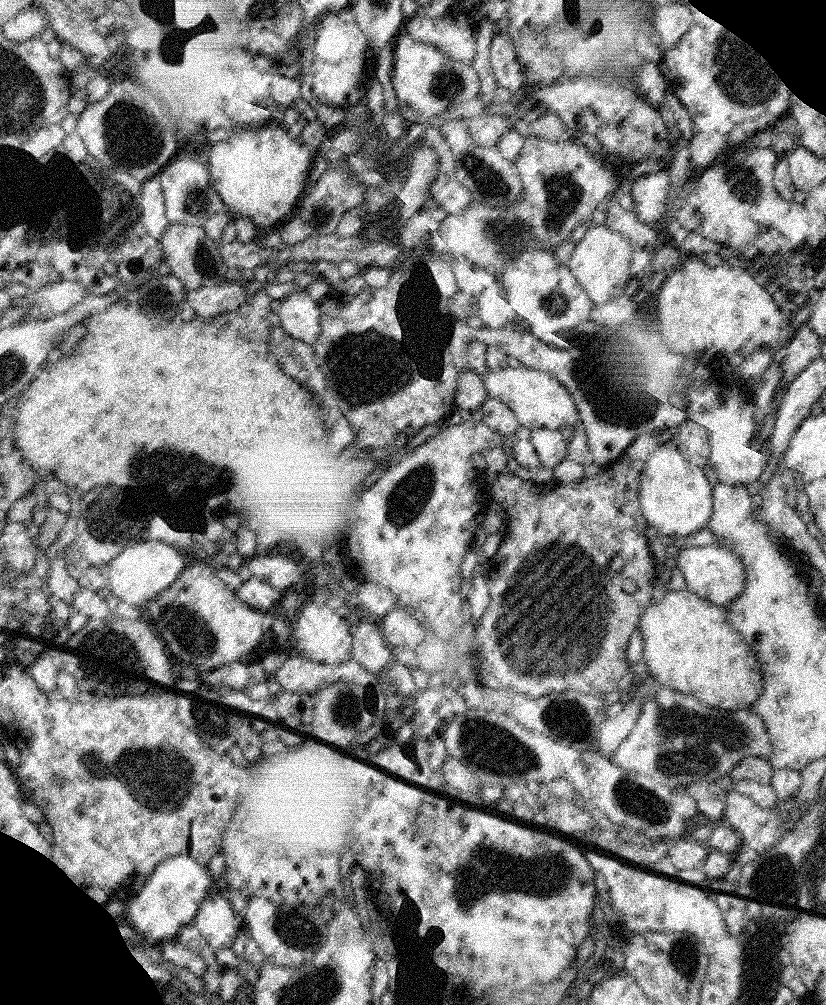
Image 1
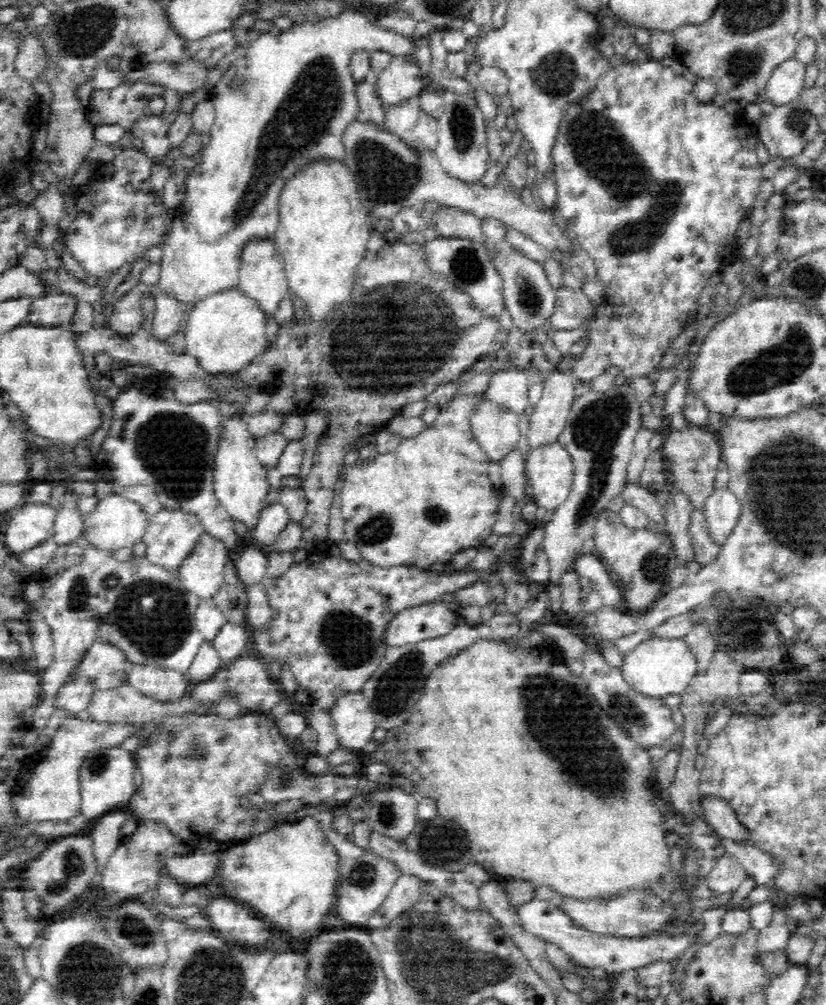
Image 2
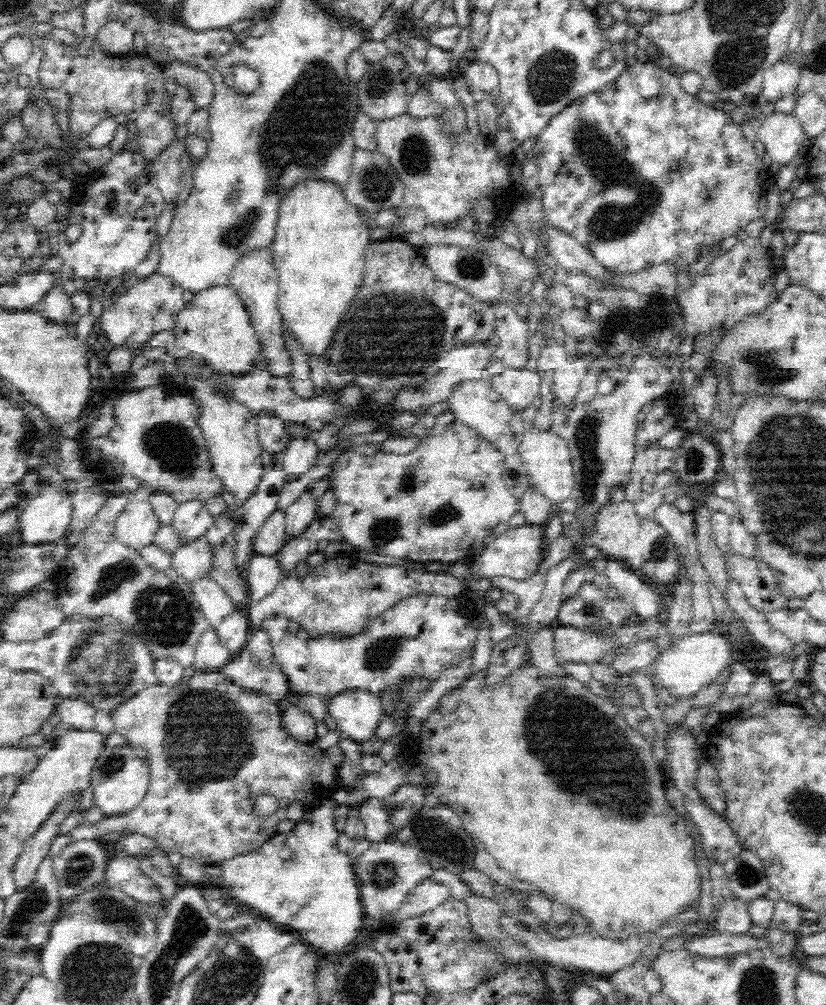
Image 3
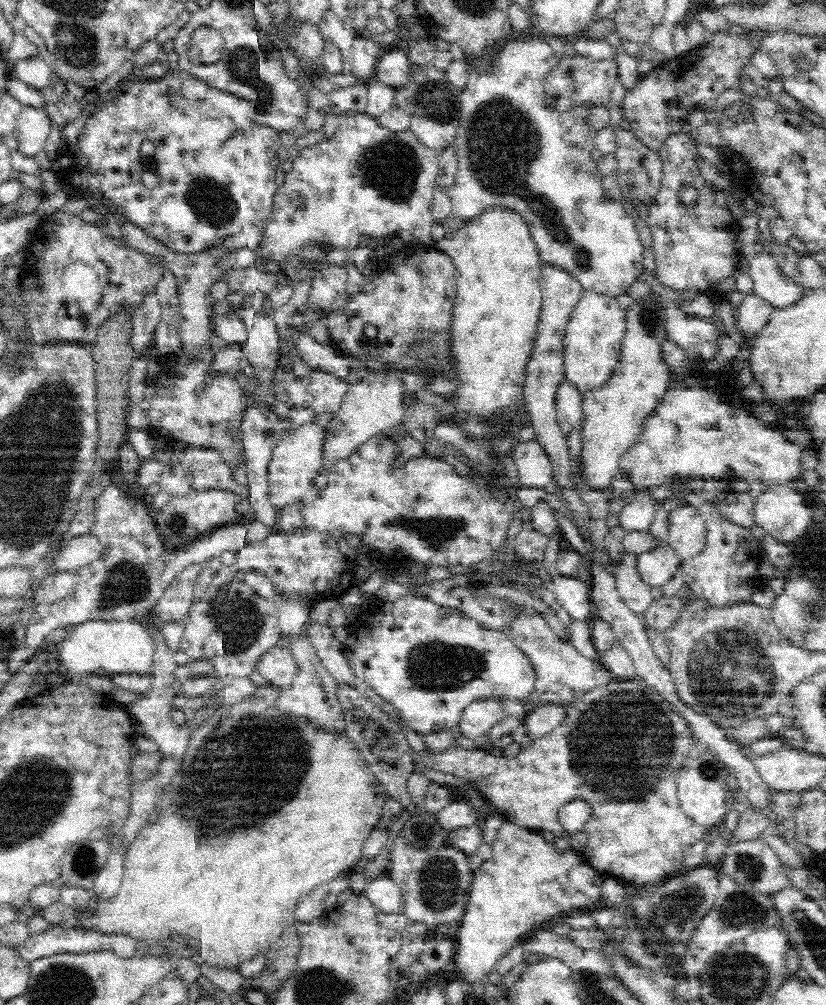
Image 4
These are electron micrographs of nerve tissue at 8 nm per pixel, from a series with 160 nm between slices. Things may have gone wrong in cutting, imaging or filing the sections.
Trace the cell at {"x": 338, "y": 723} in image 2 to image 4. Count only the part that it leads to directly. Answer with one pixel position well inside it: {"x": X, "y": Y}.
{"x": 478, "y": 718}

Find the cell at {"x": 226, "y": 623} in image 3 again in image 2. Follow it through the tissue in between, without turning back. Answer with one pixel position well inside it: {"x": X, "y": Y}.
{"x": 229, "y": 642}

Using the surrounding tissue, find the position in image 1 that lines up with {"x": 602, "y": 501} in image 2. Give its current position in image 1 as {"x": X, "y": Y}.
{"x": 288, "y": 656}

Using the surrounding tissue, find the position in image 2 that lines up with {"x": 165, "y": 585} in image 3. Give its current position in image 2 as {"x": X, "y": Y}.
{"x": 157, "y": 585}

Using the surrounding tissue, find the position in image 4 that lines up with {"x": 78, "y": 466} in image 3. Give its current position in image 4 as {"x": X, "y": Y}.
{"x": 754, "y": 476}

